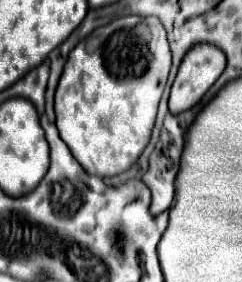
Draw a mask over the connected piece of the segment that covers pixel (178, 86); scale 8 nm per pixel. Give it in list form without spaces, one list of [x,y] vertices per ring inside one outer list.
[[[196,45],[180,65],[168,107],[174,115],[192,109],[226,69],[224,53],[214,45]]]

